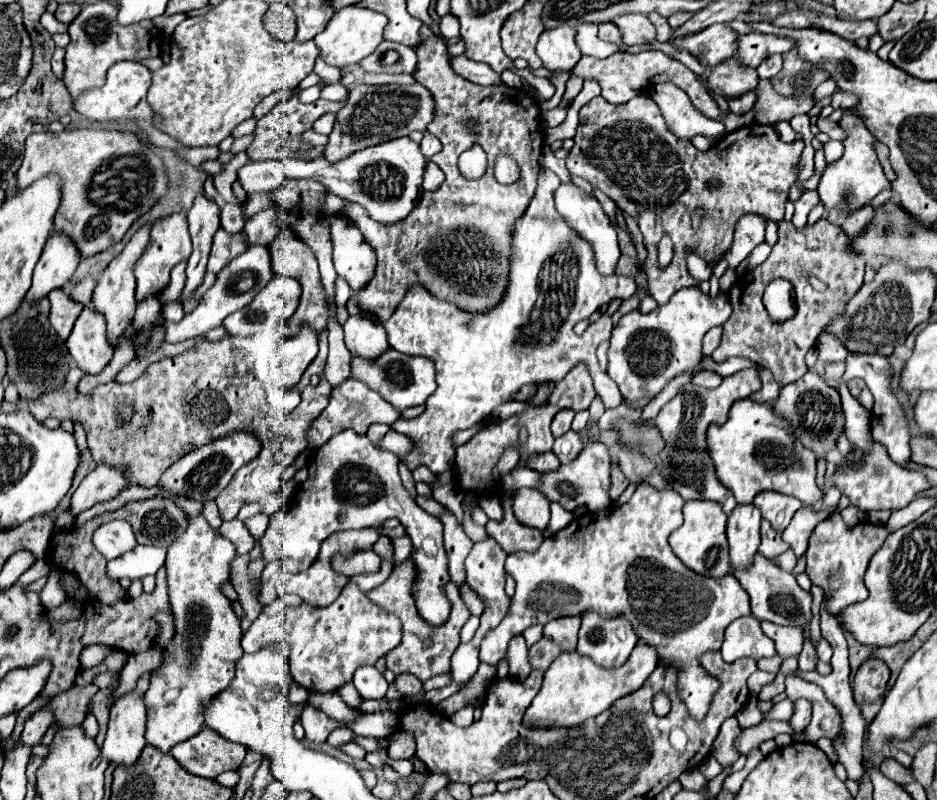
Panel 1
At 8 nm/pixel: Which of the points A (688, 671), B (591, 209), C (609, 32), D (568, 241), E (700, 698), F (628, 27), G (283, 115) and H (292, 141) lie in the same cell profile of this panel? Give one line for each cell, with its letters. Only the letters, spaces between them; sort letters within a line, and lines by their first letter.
A E
B
C
D
F
G H

